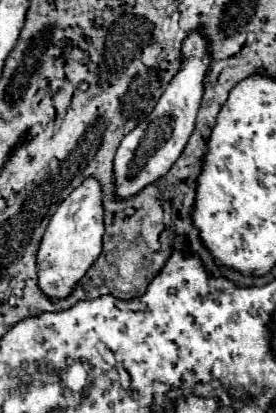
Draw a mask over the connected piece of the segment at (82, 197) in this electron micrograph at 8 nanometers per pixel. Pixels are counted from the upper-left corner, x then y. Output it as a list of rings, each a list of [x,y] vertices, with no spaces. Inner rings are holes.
[[[86,177],[52,215],[38,251],[38,283],[46,297],[68,297],[76,283],[84,277],[88,267],[102,251],[104,235],[104,207],[102,187],[94,177]]]

